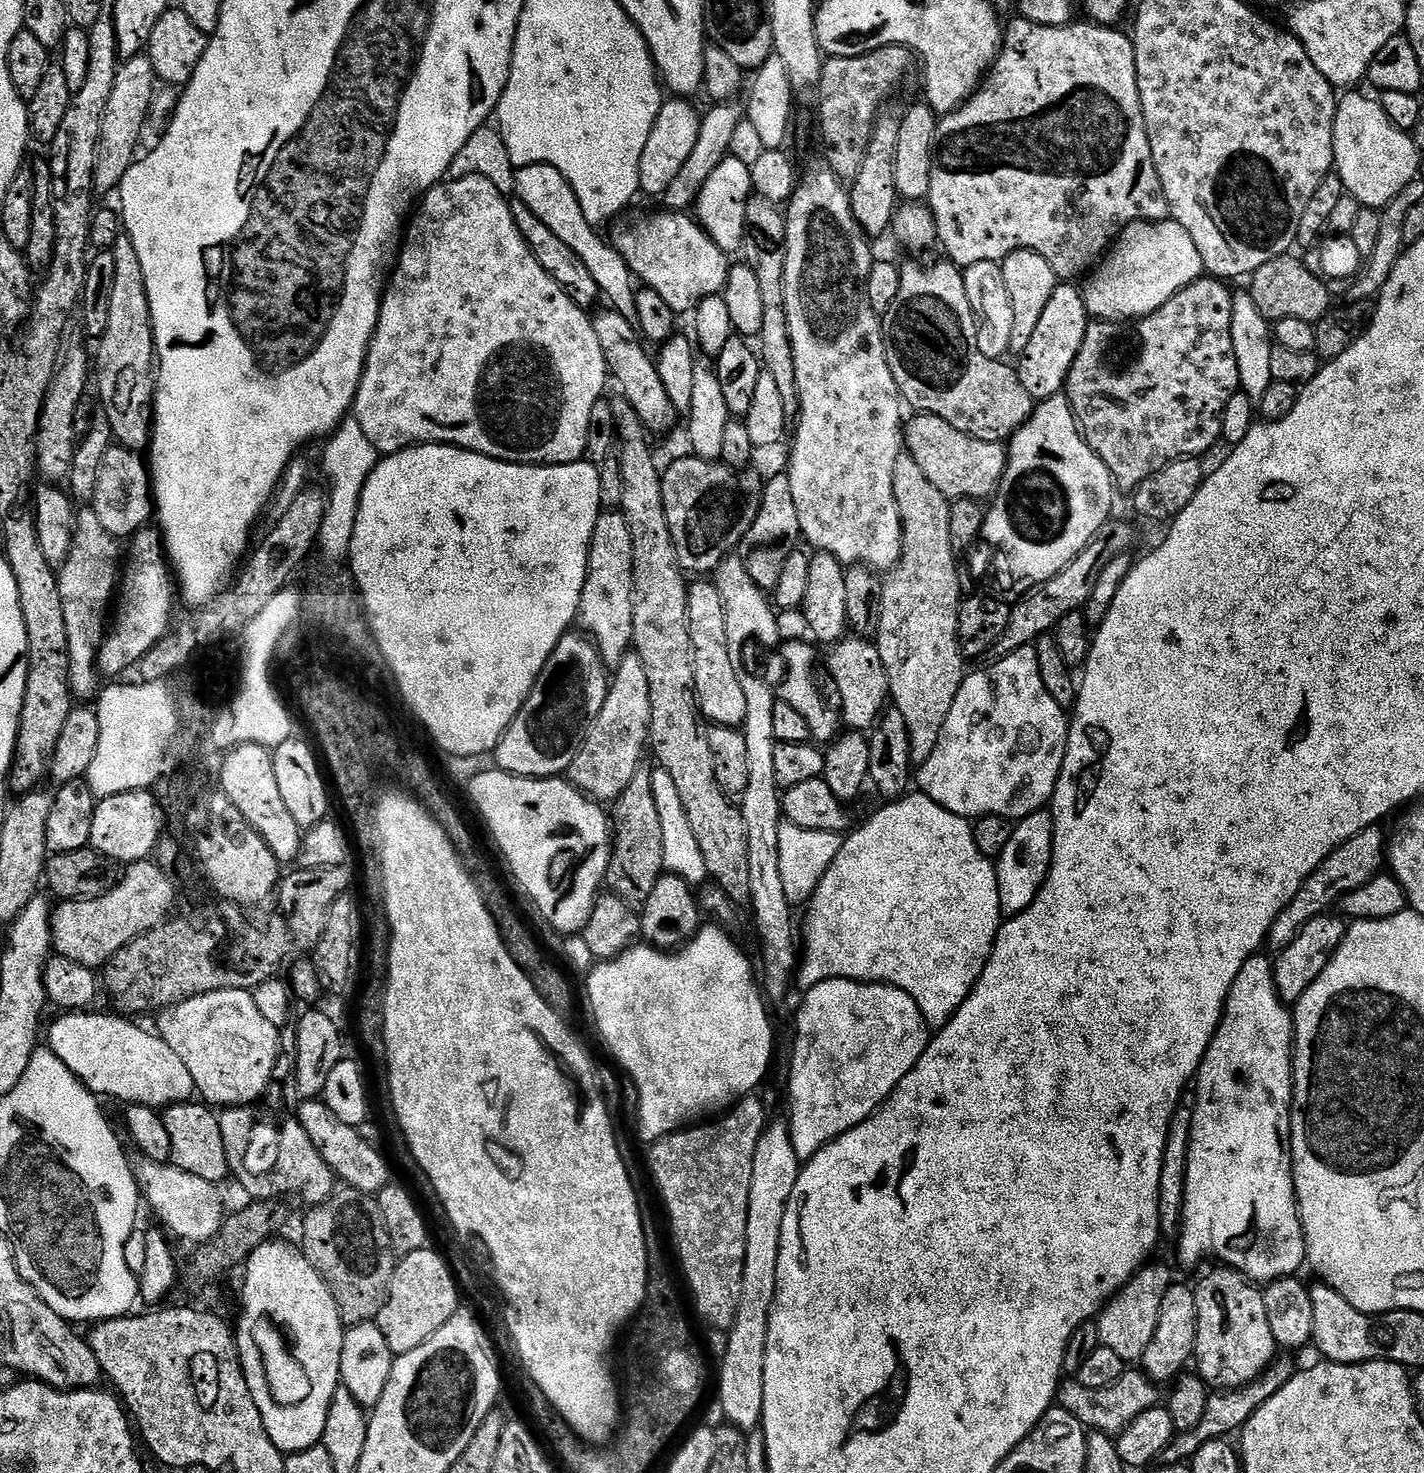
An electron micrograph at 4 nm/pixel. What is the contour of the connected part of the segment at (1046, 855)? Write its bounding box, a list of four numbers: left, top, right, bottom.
[995,810,1054,918]

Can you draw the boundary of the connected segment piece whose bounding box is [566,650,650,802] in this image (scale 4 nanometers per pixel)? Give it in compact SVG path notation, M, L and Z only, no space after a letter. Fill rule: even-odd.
M630 650L622 658L622 662L615 665L614 671L610 676L610 683L608 686L608 693L606 694L606 702L602 702L602 710L598 710L598 718L592 720L592 725L588 727L588 733L584 739L584 745L578 750L578 754L574 758L574 762L566 773L567 779L575 787L579 788L581 792L592 797L593 800L597 802L614 802L622 794L622 790L626 790L626 786L630 786L630 778L634 778L634 774L641 771L642 764L640 764L640 759L643 758L644 752L646 756L646 749L649 747L650 741L648 738L648 731L650 730L650 684L646 682L646 672L642 666L642 658L640 655L634 651Z

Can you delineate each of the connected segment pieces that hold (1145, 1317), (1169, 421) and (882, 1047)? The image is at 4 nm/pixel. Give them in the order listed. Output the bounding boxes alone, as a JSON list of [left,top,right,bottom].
[[1095,1262,1174,1362],[1066,278,1241,494],[786,980,930,1162]]

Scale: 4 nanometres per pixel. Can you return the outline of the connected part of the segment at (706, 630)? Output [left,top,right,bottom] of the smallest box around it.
[688,578,746,728]

